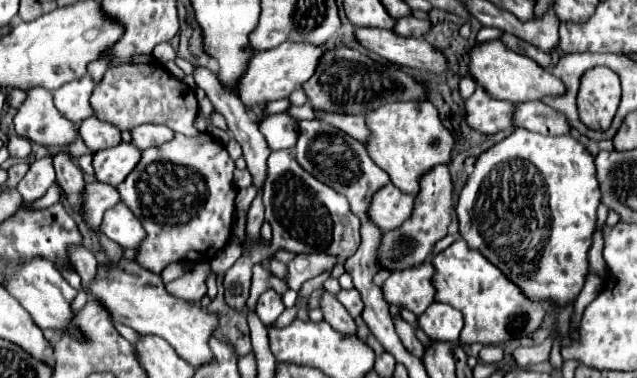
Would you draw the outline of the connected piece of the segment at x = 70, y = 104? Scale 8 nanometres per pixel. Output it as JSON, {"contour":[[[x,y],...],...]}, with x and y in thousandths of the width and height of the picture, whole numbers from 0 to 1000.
{"contour":[[[133,196],[133,206],[121,217],[108,217],[83,243],[86,280],[96,291],[96,302],[102,302],[102,312],[127,328],[133,312],[146,307],[146,291],[140,280],[146,233],[149,233],[149,217],[143,196]]]}

